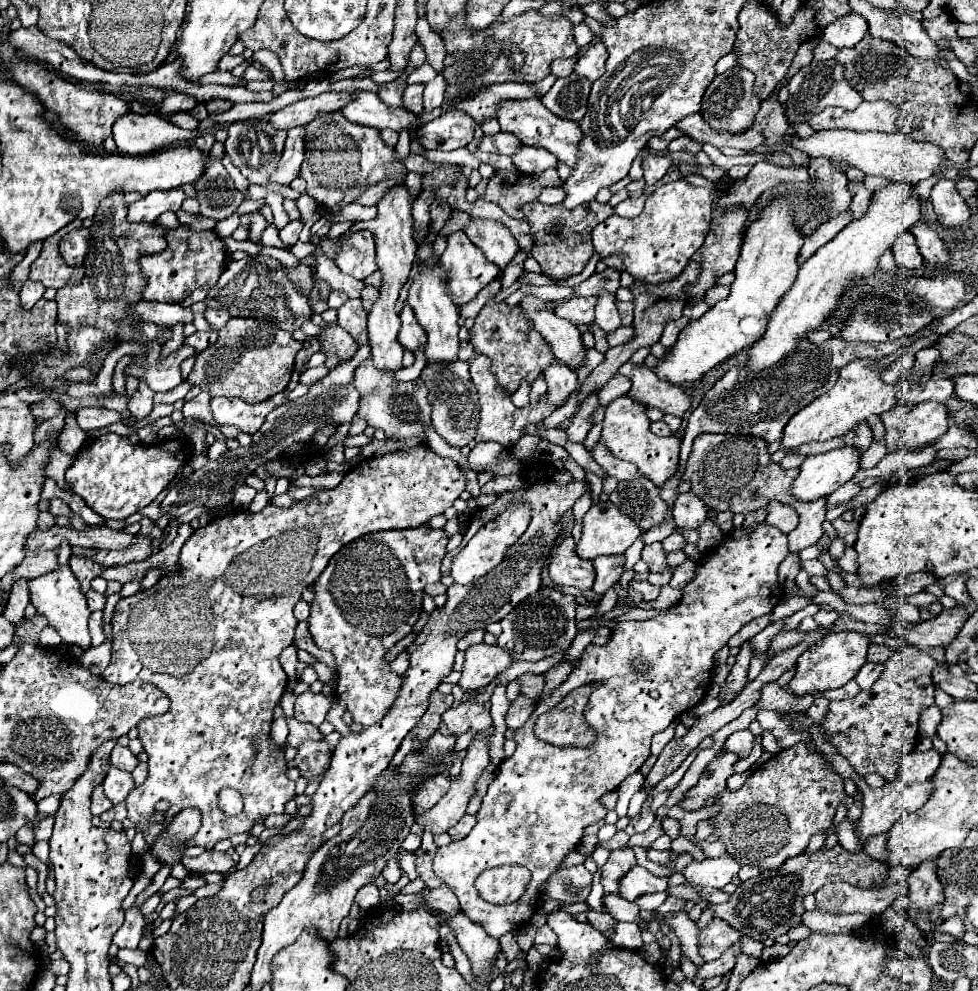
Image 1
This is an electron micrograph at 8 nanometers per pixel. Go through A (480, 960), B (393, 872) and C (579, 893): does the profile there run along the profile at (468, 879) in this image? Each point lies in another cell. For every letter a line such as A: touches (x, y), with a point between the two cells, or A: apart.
A: touches (479, 924)
B: apart
C: touches (551, 874)

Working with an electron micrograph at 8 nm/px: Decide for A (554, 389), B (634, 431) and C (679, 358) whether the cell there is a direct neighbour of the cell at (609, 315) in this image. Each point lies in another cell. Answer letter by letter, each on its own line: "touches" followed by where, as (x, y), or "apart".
A: apart
B: apart
C: apart

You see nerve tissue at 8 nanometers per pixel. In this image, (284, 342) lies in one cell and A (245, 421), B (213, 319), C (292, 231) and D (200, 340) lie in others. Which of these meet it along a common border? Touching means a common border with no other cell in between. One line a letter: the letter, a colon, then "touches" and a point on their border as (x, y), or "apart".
A: touches (248, 402)
B: touches (224, 324)
C: apart
D: touches (210, 344)

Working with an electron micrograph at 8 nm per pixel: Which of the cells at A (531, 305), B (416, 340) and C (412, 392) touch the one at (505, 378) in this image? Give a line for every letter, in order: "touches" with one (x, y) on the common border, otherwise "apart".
A: touches (538, 331)
B: apart
C: apart

